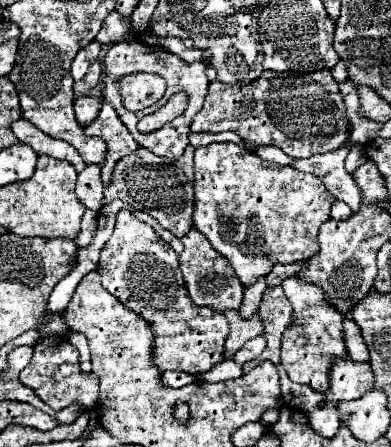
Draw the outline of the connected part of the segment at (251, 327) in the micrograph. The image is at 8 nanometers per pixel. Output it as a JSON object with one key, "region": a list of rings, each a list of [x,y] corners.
{"region":[[[227,310],[227,318],[231,324],[231,332],[225,340],[225,358],[233,358],[237,350],[251,338],[263,334],[263,322],[259,318],[259,312],[255,312],[251,318],[243,318],[237,310]]]}

